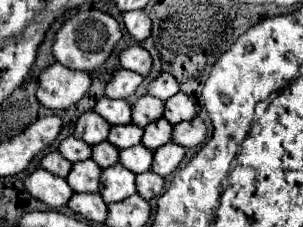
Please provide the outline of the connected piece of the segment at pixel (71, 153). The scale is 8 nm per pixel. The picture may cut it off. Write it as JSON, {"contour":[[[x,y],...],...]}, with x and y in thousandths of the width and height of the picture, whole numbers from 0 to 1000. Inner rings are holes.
{"contour":[[[244,599],[218,608],[218,617],[198,634],[198,652],[191,652],[191,661],[198,661],[198,678],[205,678],[218,705],[231,705],[238,722],[244,722],[244,714],[290,705],[290,696],[304,687],[297,643],[290,643],[290,634],[277,634],[271,617],[244,608]]]}

